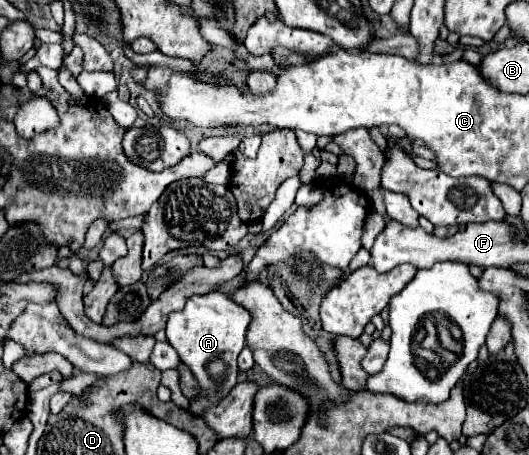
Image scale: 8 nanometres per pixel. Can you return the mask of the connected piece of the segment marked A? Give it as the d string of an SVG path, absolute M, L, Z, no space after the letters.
M215 291L209 295L195 295L187 299L183 311L171 313L165 333L167 341L177 349L181 361L191 369L195 379L201 385L203 395L191 401L189 411L201 415L205 407L211 403L219 403L231 387L237 383L237 355L245 347L245 333L249 325L249 311L241 309L241 305L233 303L225 293Z

